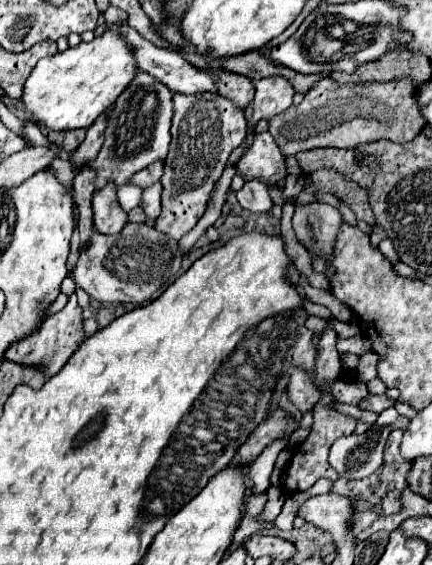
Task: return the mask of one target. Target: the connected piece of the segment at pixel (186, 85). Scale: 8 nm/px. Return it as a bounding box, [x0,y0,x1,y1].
[120,24,216,93]

